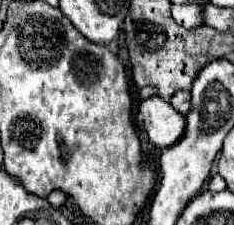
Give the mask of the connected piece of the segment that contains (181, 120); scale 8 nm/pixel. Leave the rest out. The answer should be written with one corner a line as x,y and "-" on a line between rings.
151,96
139,104
137,124
147,132
149,142
157,148
173,146
185,134
185,116
159,96

